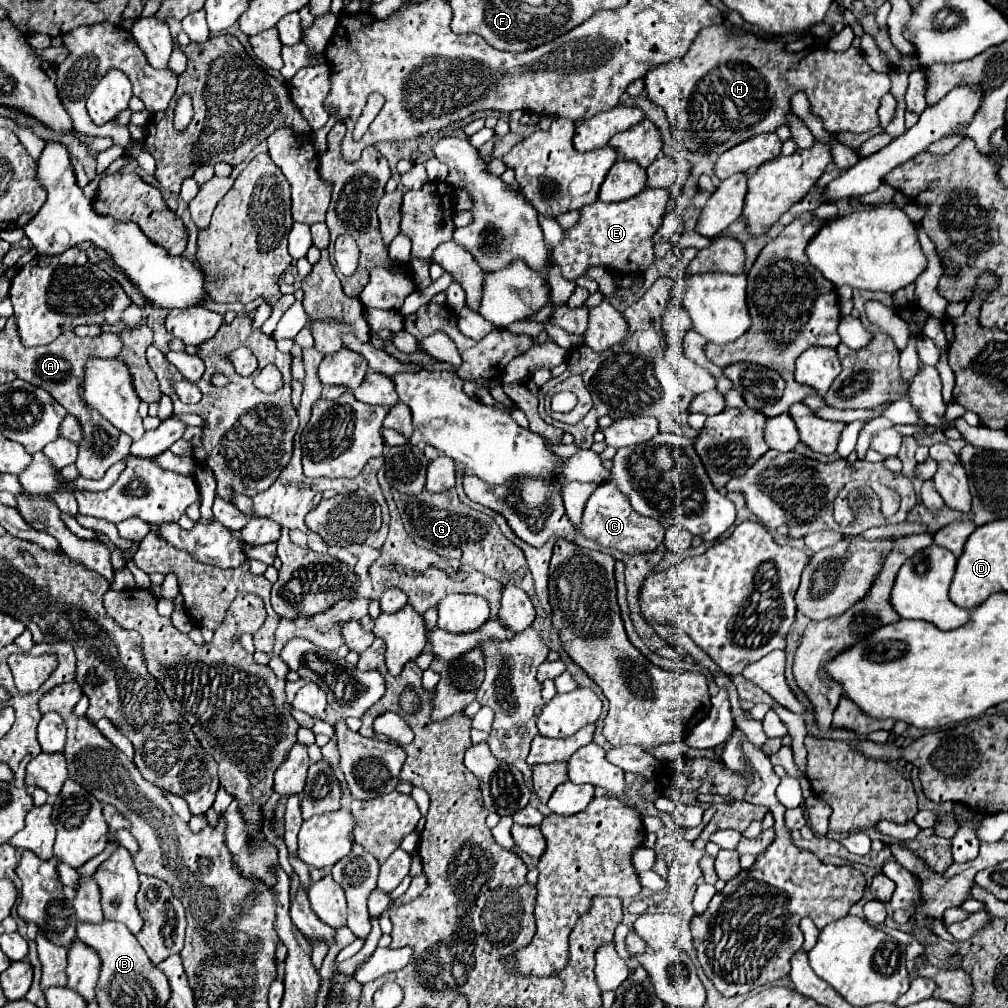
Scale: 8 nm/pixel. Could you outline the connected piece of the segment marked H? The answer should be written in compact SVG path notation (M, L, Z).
M716 24L708 26L698 32L694 38L690 50L676 60L664 62L644 76L646 94L654 98L658 106L662 106L670 118L670 122L676 122L682 130L682 144L688 150L700 152L700 154L722 154L736 146L738 142L744 142L750 136L762 134L762 132L774 132L780 124L786 124L786 114L790 112L790 96L798 90L804 90L812 112L822 118L824 128L830 134L838 132L868 132L878 128L878 104L880 98L890 92L890 76L886 72L878 74L874 72L864 56L856 48L848 48L844 52L834 52L830 48L808 48L802 52L786 52L782 42L768 42L762 38L756 38L751 33L740 36L732 36L728 26Z

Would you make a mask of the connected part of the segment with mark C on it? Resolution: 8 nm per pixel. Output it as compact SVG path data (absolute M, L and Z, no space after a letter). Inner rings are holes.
M612 482L600 484L594 490L594 494L588 498L588 504L586 504L584 516L582 516L582 524L580 524L578 530L586 538L598 542L600 546L618 550L622 554L654 552L664 540L662 524L654 518L644 518L644 516L636 514L632 510L630 502L624 498L624 494L620 494L620 490L616 490L616 486L612 486Z

